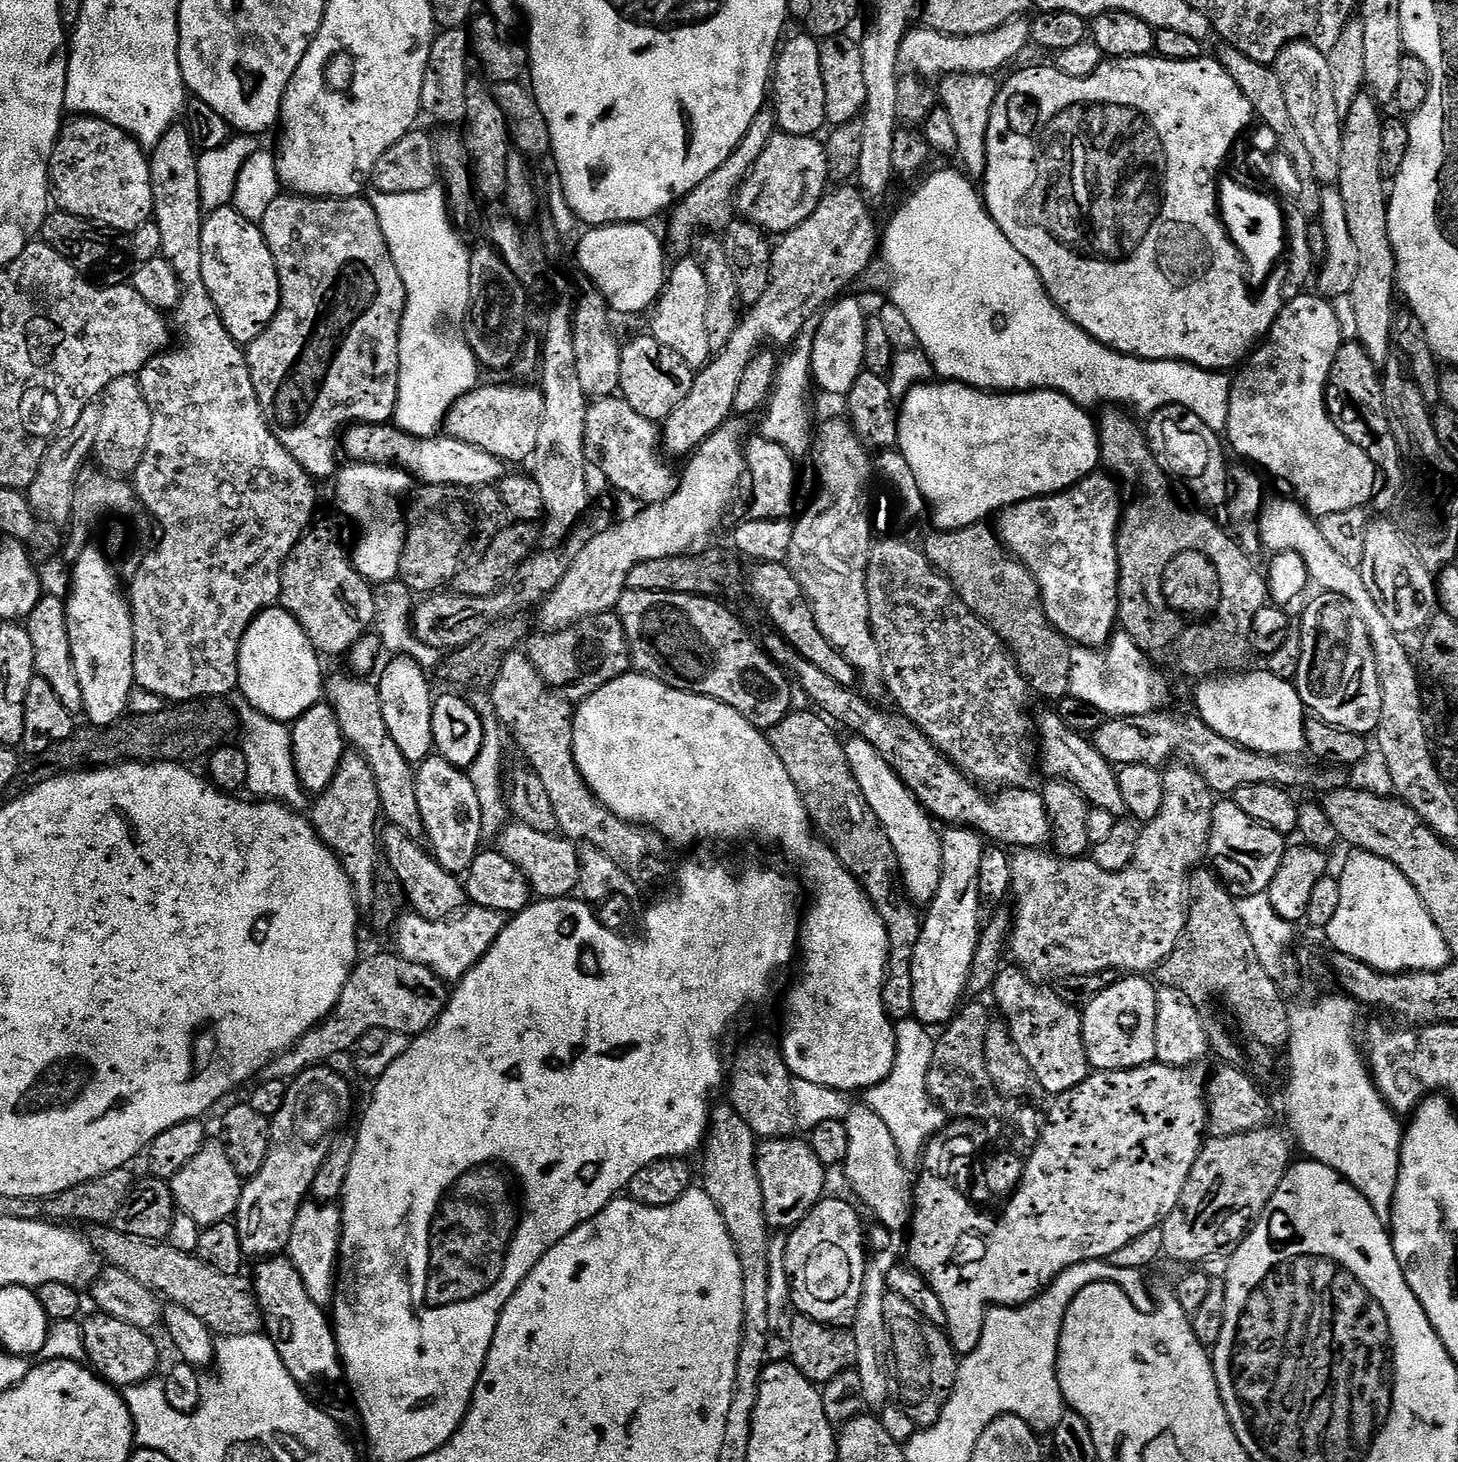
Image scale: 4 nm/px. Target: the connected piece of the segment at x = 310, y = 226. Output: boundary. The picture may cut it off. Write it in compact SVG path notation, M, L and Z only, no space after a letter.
M281 194L270 202L262 221L264 240L268 244L270 254L276 263L276 273L280 279L280 310L277 316L264 328L264 333L247 345L248 369L254 382L256 396L264 408L280 445L287 450L308 471L309 476L331 477L337 471L336 452L338 456L338 437L343 429L353 424L386 424L395 417L398 402L398 382L400 381L400 327L406 306L406 290L402 278L398 274L395 262L384 241L384 231L380 229L380 216L375 207L368 204L360 196L301 196L299 194Z

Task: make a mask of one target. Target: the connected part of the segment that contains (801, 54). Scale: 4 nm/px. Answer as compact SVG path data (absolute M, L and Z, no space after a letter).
M807 34L787 40L779 49L770 77L770 100L776 103L776 123L779 131L789 136L816 136L828 119L820 65L820 41Z

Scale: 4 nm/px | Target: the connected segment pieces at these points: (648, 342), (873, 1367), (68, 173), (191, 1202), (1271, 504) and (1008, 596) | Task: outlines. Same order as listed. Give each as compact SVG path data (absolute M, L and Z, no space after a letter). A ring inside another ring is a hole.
M651 334L640 336L637 340L621 347L620 389L623 399L653 422L663 422L668 415L690 394L694 369L683 360L681 354L663 345Z
M880 1250L868 1259L868 1264L864 1268L863 1294L852 1316L854 1328L852 1335L856 1344L856 1364L855 1372L860 1378L861 1396L864 1405L871 1411L879 1411L887 1405L890 1394L890 1366L886 1364L884 1352L891 1349L891 1340L888 1336L888 1324L885 1321L885 1302L888 1295L888 1281L892 1271L898 1266L896 1254L892 1250ZM891 1269L891 1270L890 1270ZM889 1376L889 1378L888 1378Z
M77 115L65 123L60 130L60 137L52 147L52 156L48 159L48 174L54 189L54 200L61 209L84 220L91 220L96 226L105 224L116 232L132 234L150 220L154 211L152 203L152 165L149 157L144 156L141 141L131 137L97 116Z
M220 1142L209 1143L201 1152L194 1154L194 1158L190 1158L190 1162L178 1170L170 1183L177 1209L201 1226L231 1221L240 1205L242 1177L229 1158L227 1147Z
M1269 499L1258 515L1260 540L1269 548L1269 553L1297 552L1302 554L1302 562L1306 562L1309 581L1315 587L1317 584L1324 592L1333 592L1346 598L1352 596L1350 600L1356 600L1356 604L1360 604L1364 612L1372 612L1375 618L1380 617L1380 607L1372 596L1372 591L1364 576L1361 575L1361 569L1357 565L1344 561L1330 546L1330 542L1326 542L1317 517L1313 516L1303 504L1295 499L1292 500L1271 501Z
M982 523L959 528L953 532L937 530L925 544L922 544L922 550L928 555L928 561L936 567L936 571L943 572L951 580L960 597L966 602L966 606L1000 635L1027 680L1029 689L1035 695L1037 692L1048 700L1056 700L1064 695L1067 697L1070 692L1068 683L1072 669L1072 648L1069 641L1065 640L1064 635L1048 621L1040 595L1040 586L1032 576L1032 571L1013 558L999 535L993 529L991 532L988 527L987 523Z

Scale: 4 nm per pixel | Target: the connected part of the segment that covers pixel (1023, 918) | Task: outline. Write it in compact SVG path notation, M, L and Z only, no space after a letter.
M1191 763L1176 764L1163 769L1164 793L1162 794L1162 806L1158 814L1147 821L1140 829L1138 838L1138 850L1134 850L1134 858L1130 866L1126 866L1121 872L1107 872L1102 870L1091 858L1061 858L1059 855L1046 852L1048 850L1032 850L1027 854L1016 854L1011 857L1012 884L1011 895L1016 896L1016 920L1011 921L1010 935L1007 951L1017 965L1029 973L1037 972L1040 976L1052 975L1052 978L1062 976L1097 976L1100 972L1115 970L1120 974L1148 974L1148 971L1159 969L1164 959L1175 952L1181 940L1184 938L1184 927L1188 925L1188 909L1190 907L1190 881L1197 866L1205 863L1208 855L1208 843L1212 833L1212 815L1218 803L1208 781L1204 779L1203 772L1197 770Z

